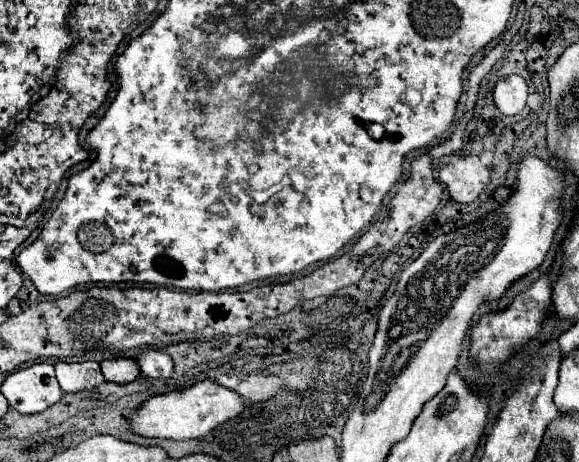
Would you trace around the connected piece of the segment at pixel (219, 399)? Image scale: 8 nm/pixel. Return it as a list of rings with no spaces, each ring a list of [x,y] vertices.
[[[201,381],[189,389],[177,393],[155,395],[143,403],[143,407],[133,415],[131,429],[143,437],[161,437],[161,439],[201,439],[211,433],[221,423],[241,415],[245,411],[245,399],[221,387],[215,381]]]

